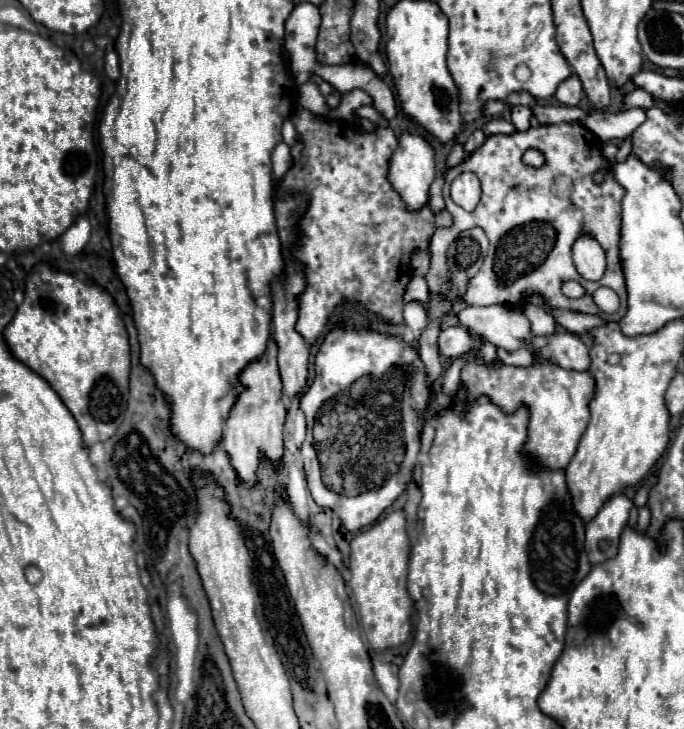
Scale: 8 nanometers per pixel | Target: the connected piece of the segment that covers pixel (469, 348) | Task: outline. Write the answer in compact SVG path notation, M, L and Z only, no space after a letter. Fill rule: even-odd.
M460 325L442 329L440 335L438 335L438 347L440 347L440 353L444 357L450 357L450 359L458 359L462 355L474 353L476 357L484 359L484 363L488 367L494 367L496 361L498 361L496 347L492 343L476 339L470 331L466 331Z

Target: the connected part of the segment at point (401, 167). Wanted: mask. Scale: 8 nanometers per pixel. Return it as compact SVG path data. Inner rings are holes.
M404 133L398 141L396 151L392 153L388 161L388 181L390 185L398 191L400 199L404 201L408 211L420 211L428 203L428 189L436 177L436 167L434 167L434 151L430 143L424 137Z

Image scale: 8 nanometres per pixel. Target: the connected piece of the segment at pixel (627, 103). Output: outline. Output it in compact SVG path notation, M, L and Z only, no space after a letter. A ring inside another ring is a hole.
M636 89L636 91L628 93L626 99L624 99L624 107L626 107L626 109L632 109L632 107L650 109L650 107L656 107L656 105L658 105L656 99L654 99L648 91L644 91L644 89Z

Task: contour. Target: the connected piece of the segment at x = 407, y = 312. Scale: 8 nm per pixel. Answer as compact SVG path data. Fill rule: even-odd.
M412 301L412 303L408 303L406 307L404 307L404 321L406 321L406 325L412 329L412 333L414 333L414 349L418 351L420 349L420 343L418 343L418 337L422 335L422 331L428 327L428 317L426 317L426 311L424 311L424 307L418 303L418 301Z

